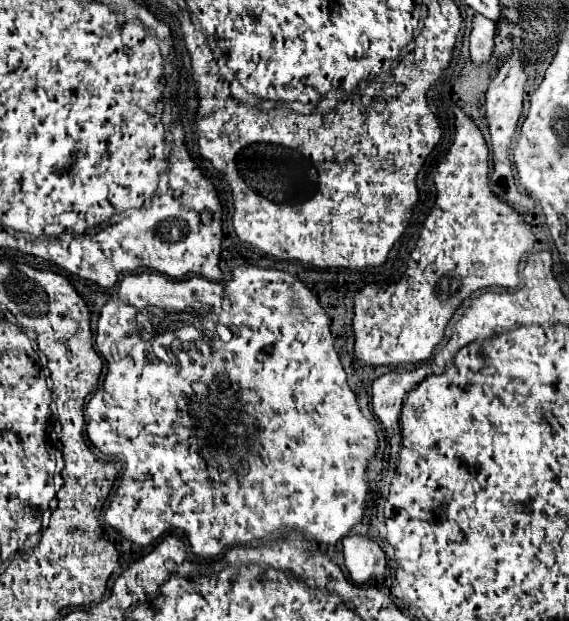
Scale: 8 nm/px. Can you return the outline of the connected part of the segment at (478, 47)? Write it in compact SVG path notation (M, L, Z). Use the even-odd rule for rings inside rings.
M474 14L472 32L470 32L470 52L474 64L484 64L490 60L494 48L494 30L496 24L482 14Z

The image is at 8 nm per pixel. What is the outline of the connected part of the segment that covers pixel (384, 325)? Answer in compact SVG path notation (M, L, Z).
M454 106L452 112L456 116L456 138L434 172L436 202L422 226L416 248L410 252L406 274L398 282L366 284L354 292L354 356L372 366L408 366L426 362L444 338L448 320L466 298L484 288L518 286L518 264L536 242L532 222L524 218L524 212L518 212L496 198L488 186L488 148L478 124L458 106Z

